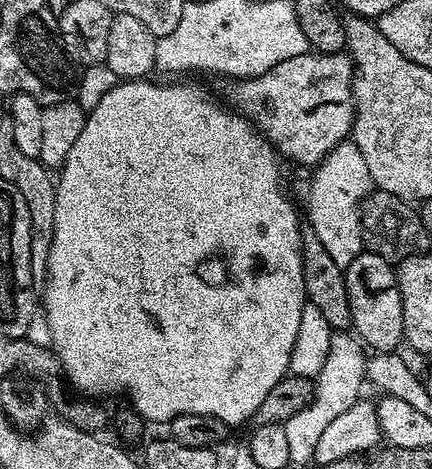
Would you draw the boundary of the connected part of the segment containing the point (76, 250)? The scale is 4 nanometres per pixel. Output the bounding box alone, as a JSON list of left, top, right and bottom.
[43,78,307,426]

